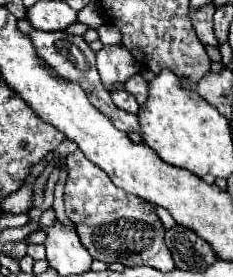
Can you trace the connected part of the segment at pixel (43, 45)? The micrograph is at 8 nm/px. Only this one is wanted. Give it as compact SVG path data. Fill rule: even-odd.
M21 19L21 21L19 21L19 29L31 37L31 41L33 41L33 45L35 45L39 57L43 57L61 77L65 77L65 79L69 79L69 81L77 81L77 83L85 89L89 101L91 101L97 109L101 109L101 113L105 113L105 117L109 117L109 121L113 121L113 125L115 125L117 129L121 129L121 131L125 131L125 133L139 133L139 135L141 135L137 115L131 115L131 113L125 113L125 111L117 109L117 107L113 105L111 97L109 97L109 91L105 91L105 87L101 85L99 73L97 73L97 67L95 67L95 53L89 49L89 45L83 41L83 37L73 37L73 35L67 35L65 31L55 31L55 33L35 31L27 19Z

